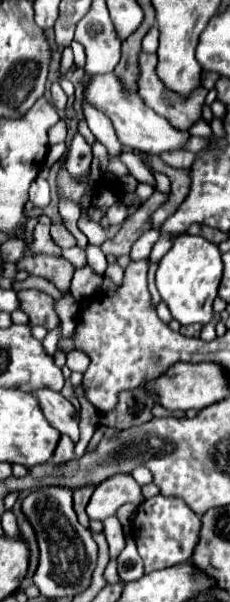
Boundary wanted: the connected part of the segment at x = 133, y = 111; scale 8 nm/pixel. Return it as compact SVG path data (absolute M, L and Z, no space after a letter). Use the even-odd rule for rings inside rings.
M115 73L93 75L87 89L85 89L85 101L89 105L93 105L95 109L103 111L111 119L121 145L127 145L131 149L139 149L139 151L147 151L147 153L157 155L161 151L181 149L183 143L189 139L189 133L177 131L175 127L171 127L171 123L167 119L157 115L153 109L145 107L143 99L137 93L125 91L121 79Z

